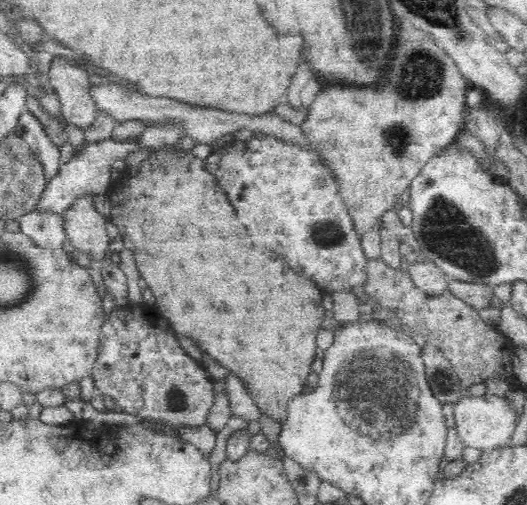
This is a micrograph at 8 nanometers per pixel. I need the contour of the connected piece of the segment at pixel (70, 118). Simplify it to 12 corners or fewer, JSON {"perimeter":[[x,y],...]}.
{"perimeter":[[58,55],[48,72],[65,120],[84,130],[101,117],[84,68]]}

